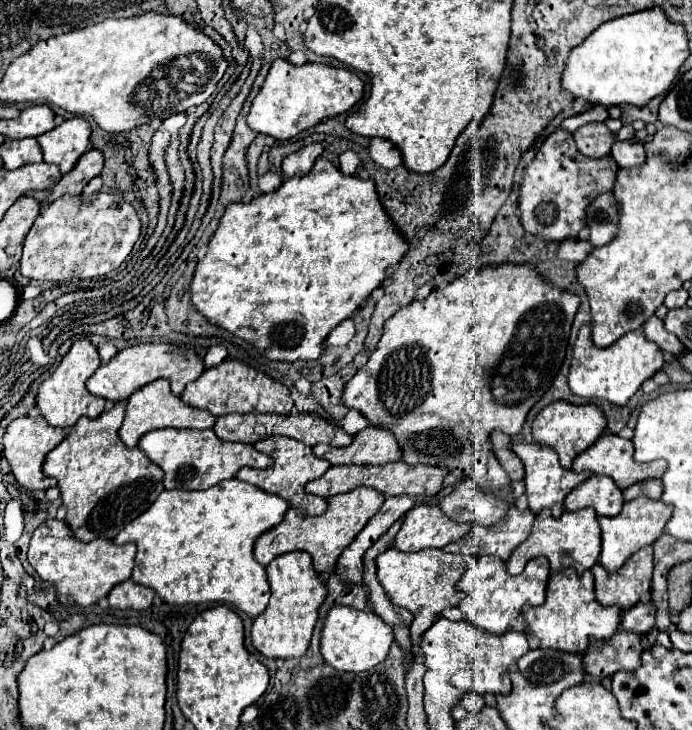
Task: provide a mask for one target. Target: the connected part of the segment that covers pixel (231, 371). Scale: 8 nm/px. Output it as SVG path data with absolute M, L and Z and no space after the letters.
M225 359L221 365L203 371L199 379L189 383L185 391L181 393L181 401L205 409L215 417L227 415L227 413L277 413L277 415L287 415L293 409L293 399L291 393L285 385L279 381L247 367L241 361Z

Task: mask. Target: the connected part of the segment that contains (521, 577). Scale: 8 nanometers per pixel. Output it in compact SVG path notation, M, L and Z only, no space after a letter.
M469 557L465 561L465 573L457 583L457 591L465 597L461 601L461 611L469 623L491 635L501 635L509 629L509 623L521 615L525 605L541 605L545 601L545 587L549 579L549 563L545 557L531 559L523 573L509 575L505 563L497 557Z

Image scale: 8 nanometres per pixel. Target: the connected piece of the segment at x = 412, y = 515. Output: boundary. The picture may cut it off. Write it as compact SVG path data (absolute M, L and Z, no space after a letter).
M421 505L407 511L405 521L395 537L395 547L401 551L419 551L427 547L441 549L459 541L469 531L467 523L451 521L441 507Z

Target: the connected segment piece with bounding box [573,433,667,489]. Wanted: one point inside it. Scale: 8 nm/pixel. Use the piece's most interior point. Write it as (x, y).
(610, 455)

